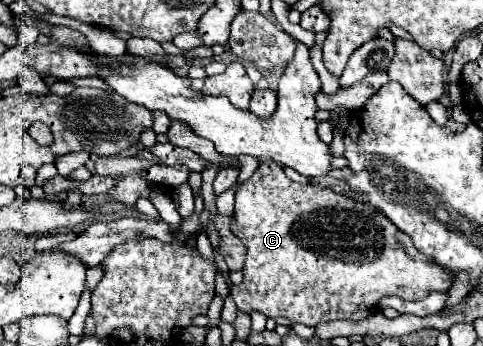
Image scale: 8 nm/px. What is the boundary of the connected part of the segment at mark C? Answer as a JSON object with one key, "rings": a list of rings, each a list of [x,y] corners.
{"rings":[[[272,160],[260,162],[260,166],[256,168],[254,176],[248,178],[240,186],[240,190],[236,192],[236,210],[234,210],[232,232],[244,242],[244,246],[246,246],[246,260],[244,260],[244,268],[242,268],[244,280],[242,280],[242,284],[238,284],[238,286],[234,286],[230,290],[230,298],[236,302],[236,308],[240,312],[246,312],[246,314],[252,314],[254,310],[258,310],[258,312],[262,312],[268,318],[282,316],[282,318],[286,318],[290,322],[300,322],[300,324],[306,324],[306,326],[316,326],[320,322],[330,322],[330,320],[362,320],[362,318],[366,318],[366,316],[370,316],[374,312],[376,302],[382,296],[390,296],[392,294],[392,296],[400,296],[404,300],[422,300],[430,292],[446,290],[450,286],[450,276],[438,264],[434,264],[432,258],[426,258],[424,254],[420,254],[414,248],[412,240],[406,234],[402,234],[378,208],[354,202],[352,198],[340,196],[340,194],[336,194],[330,188],[320,188],[320,186],[314,186],[314,184],[298,184],[298,182],[290,180],[284,174],[282,166],[272,162]]]}

